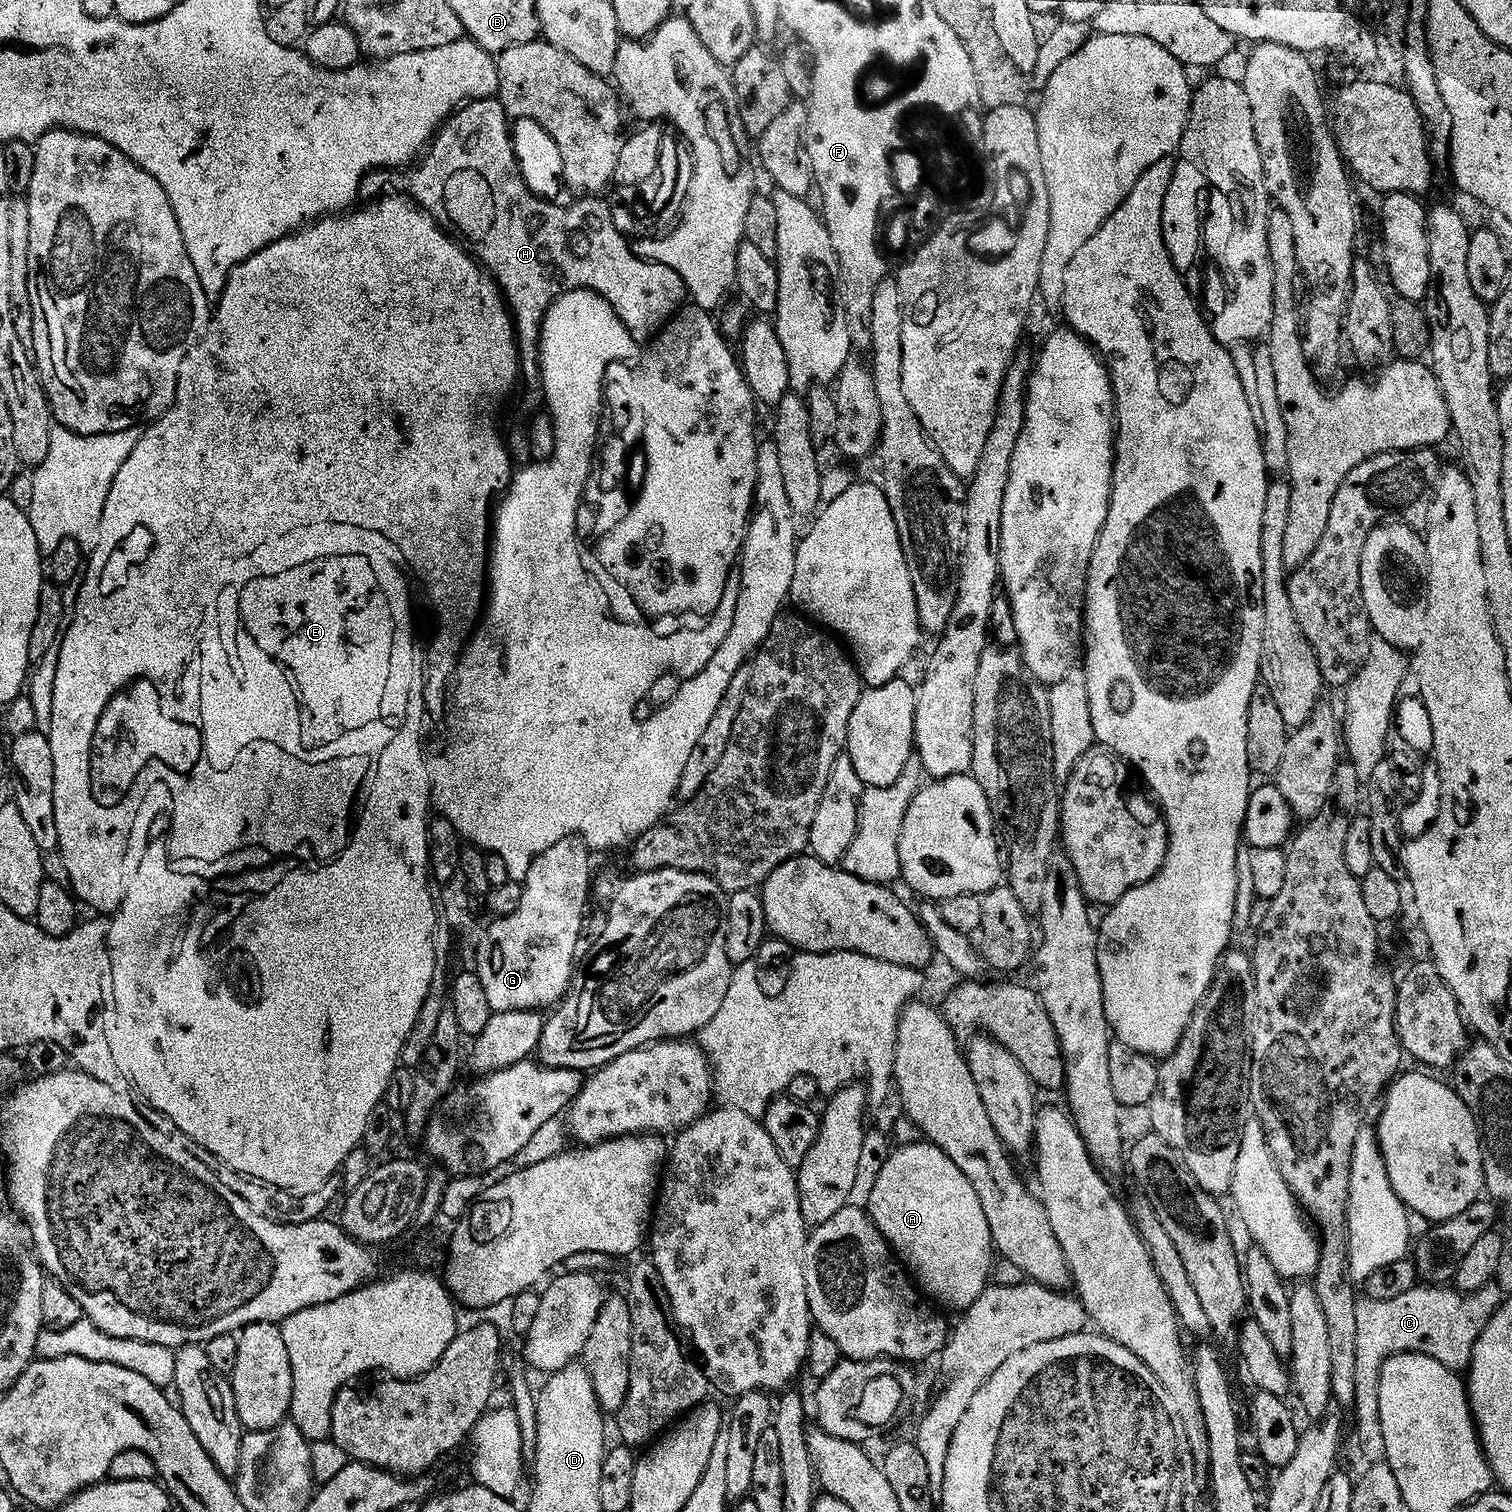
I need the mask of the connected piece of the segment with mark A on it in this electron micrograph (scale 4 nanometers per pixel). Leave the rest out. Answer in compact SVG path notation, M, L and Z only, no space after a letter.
M919 1143L908 1144L905 1148L900 1149L897 1147L891 1153L891 1156L882 1168L882 1175L878 1177L878 1183L874 1186L874 1194L870 1194L870 1202L866 1211L875 1222L877 1230L880 1231L886 1238L886 1242L892 1247L896 1259L900 1261L908 1275L918 1285L921 1293L925 1297L931 1298L937 1305L945 1304L946 1307L953 1308L956 1314L963 1314L967 1312L970 1306L974 1306L974 1302L978 1302L978 1298L982 1298L982 1294L990 1286L988 1275L992 1272L992 1256L994 1257L990 1222L986 1222L986 1214L982 1211L982 1202L978 1202L978 1190L974 1190L974 1186L970 1186L970 1178L966 1178L966 1174L962 1174L962 1170L958 1170L955 1162L937 1144Z

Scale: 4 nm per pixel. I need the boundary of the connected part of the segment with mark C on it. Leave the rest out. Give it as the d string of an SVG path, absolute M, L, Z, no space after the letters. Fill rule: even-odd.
M1495 1282L1487 1284L1482 1290L1465 1293L1452 1286L1418 1286L1410 1294L1401 1294L1391 1302L1378 1302L1371 1298L1361 1299L1358 1303L1358 1374L1356 1375L1356 1444L1364 1455L1365 1465L1382 1464L1386 1461L1386 1442L1380 1429L1380 1411L1378 1410L1378 1390L1382 1366L1391 1356L1403 1352L1417 1352L1434 1356L1442 1366L1457 1374L1471 1369L1472 1355L1478 1338L1494 1318L1494 1314L1504 1303L1506 1293Z

